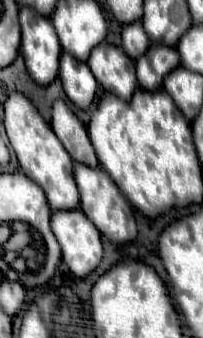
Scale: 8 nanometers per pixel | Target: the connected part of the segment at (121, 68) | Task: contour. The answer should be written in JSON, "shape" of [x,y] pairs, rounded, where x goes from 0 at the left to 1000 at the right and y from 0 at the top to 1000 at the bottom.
{"shape":[[[532,130],[473,136],[433,172],[433,195],[512,272],[542,272],[621,302],[680,260],[660,178],[640,178],[571,136]]]}

